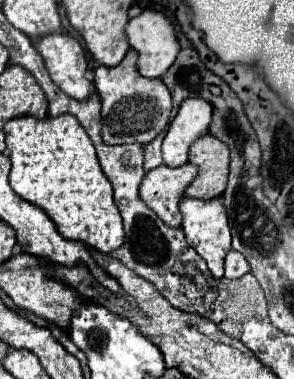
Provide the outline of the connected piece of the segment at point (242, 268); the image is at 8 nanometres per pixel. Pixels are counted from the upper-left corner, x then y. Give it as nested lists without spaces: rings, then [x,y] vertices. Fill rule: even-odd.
[[[230,251],[226,255],[226,273],[224,273],[226,279],[238,279],[238,277],[246,275],[248,271],[250,271],[248,261],[238,251]]]

